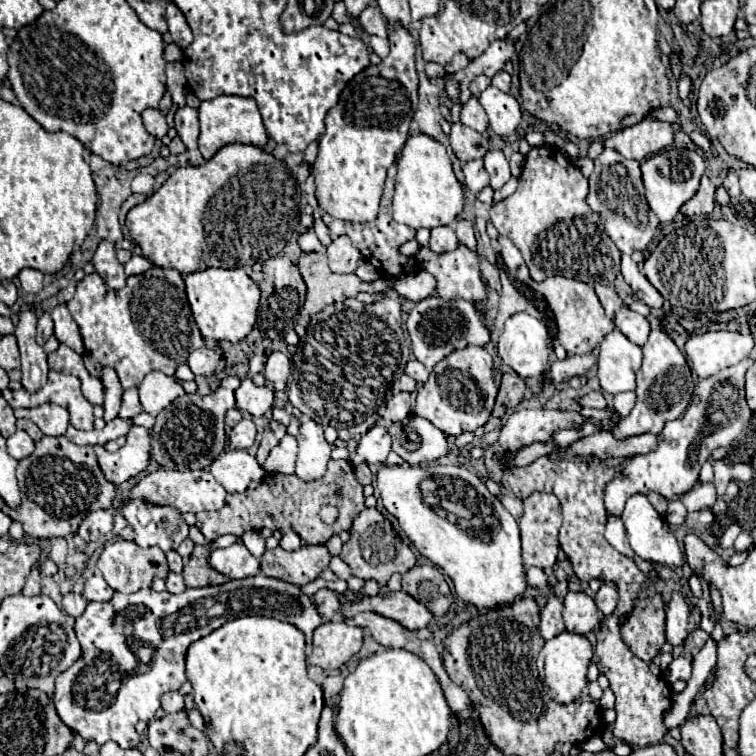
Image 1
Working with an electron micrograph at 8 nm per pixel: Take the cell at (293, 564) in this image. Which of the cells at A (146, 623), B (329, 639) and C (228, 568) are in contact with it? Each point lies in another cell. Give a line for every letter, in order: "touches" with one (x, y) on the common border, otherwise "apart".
A: touches (281, 579)
B: apart
C: touches (259, 565)

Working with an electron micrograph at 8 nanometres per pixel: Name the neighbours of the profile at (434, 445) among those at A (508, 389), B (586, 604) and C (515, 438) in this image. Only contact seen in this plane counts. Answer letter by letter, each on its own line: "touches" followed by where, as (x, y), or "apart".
A: apart
B: apart
C: apart

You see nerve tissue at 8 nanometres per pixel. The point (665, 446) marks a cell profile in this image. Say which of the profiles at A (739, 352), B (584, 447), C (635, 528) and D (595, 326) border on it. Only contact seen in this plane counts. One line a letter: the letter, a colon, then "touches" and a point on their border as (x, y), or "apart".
A: touches (725, 368)
B: touches (648, 452)
C: touches (629, 497)
D: apart

